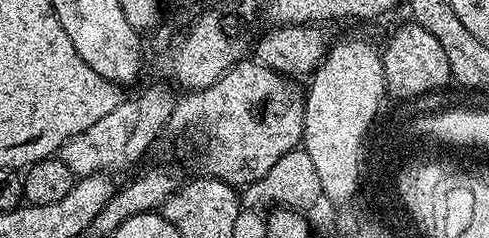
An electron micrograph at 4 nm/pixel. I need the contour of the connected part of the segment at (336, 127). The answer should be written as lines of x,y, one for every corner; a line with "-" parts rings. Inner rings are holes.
358,36
333,42
310,81
310,89
307,87
304,92
306,117
301,147
309,151
317,175
322,178
325,199
342,206
344,197
353,191
356,142
362,135
364,121
383,107
386,79
379,49

